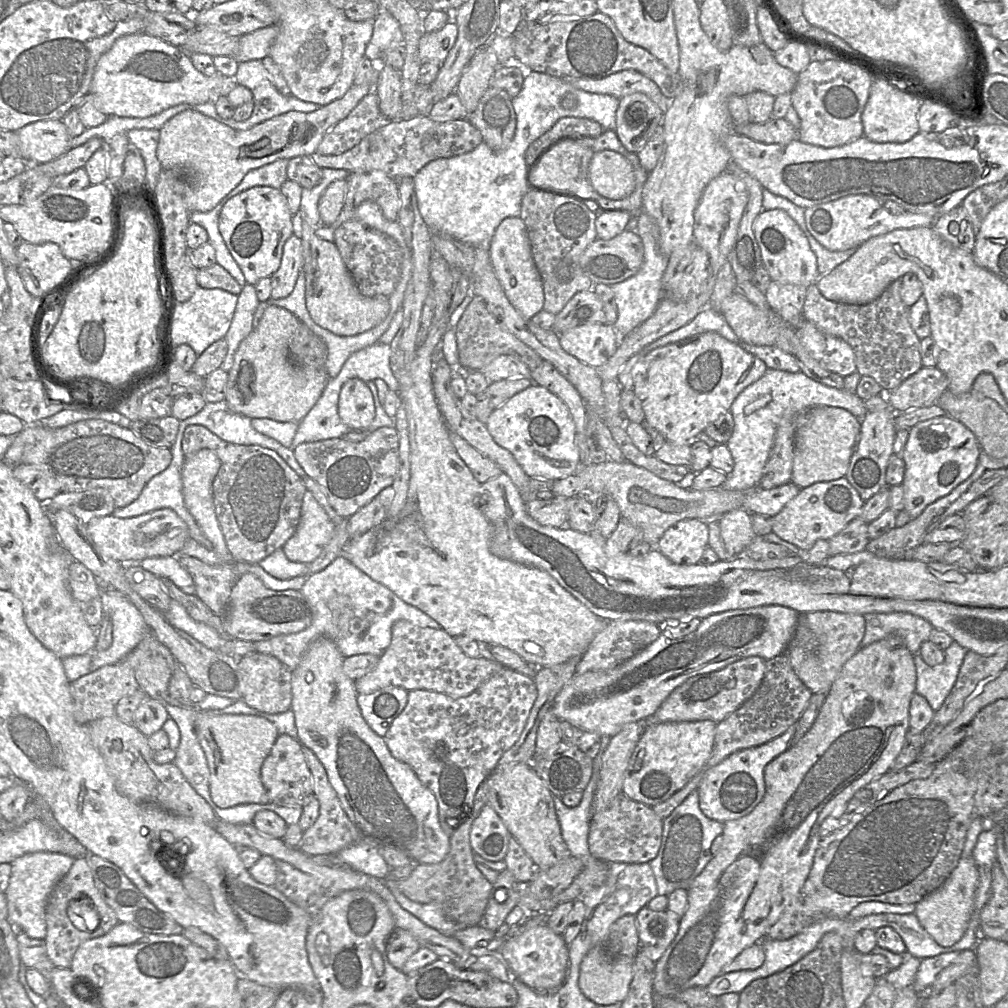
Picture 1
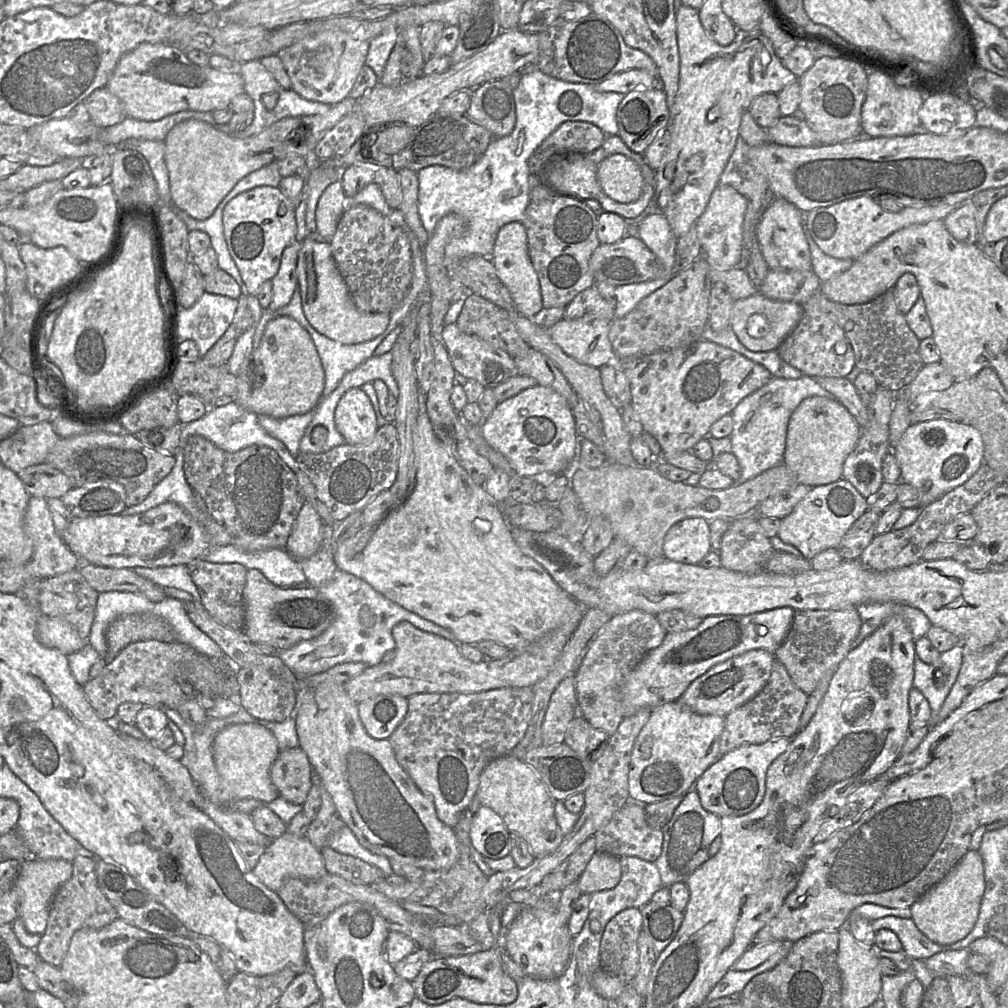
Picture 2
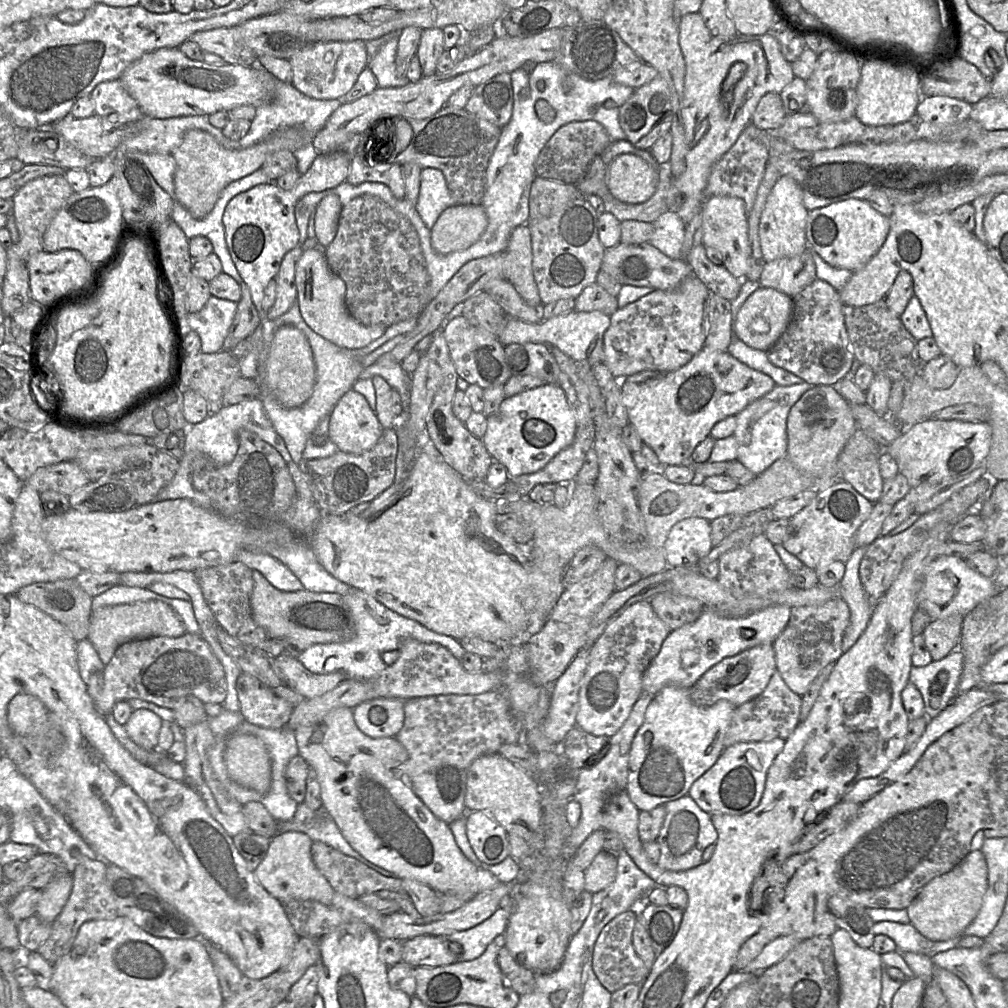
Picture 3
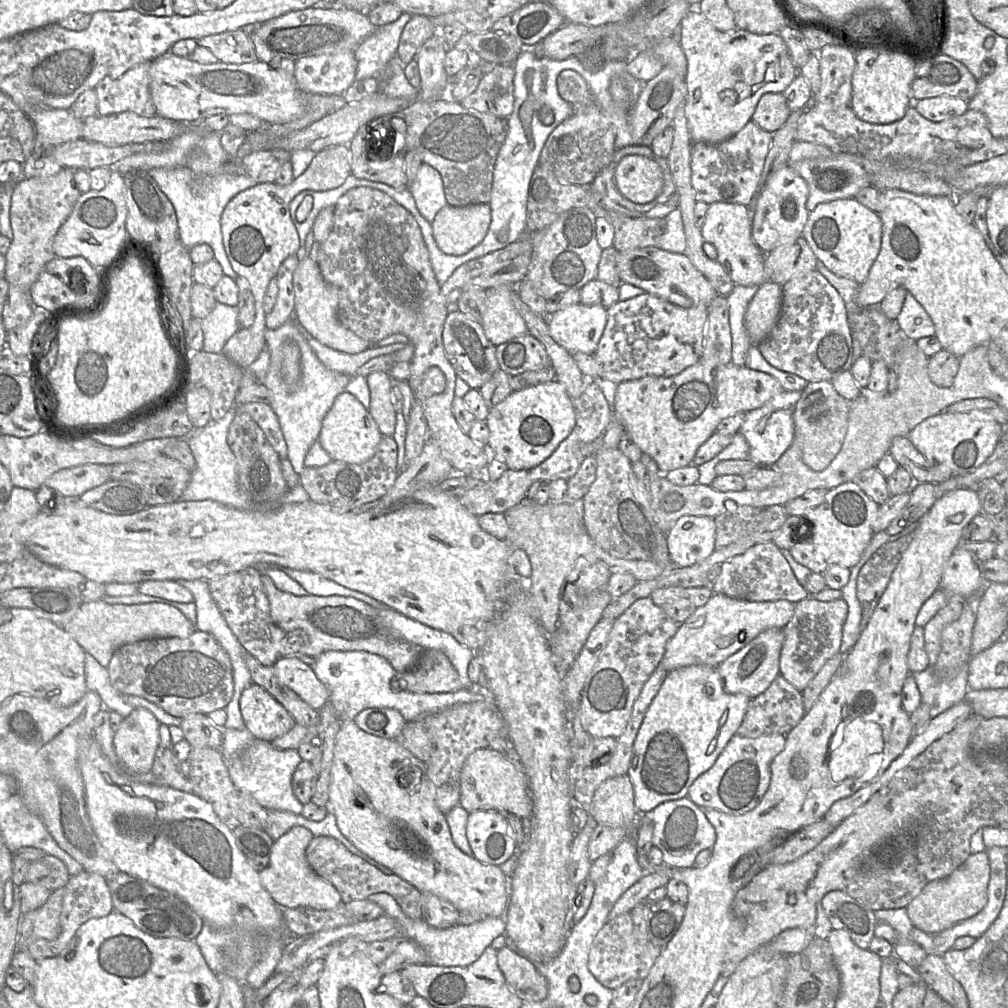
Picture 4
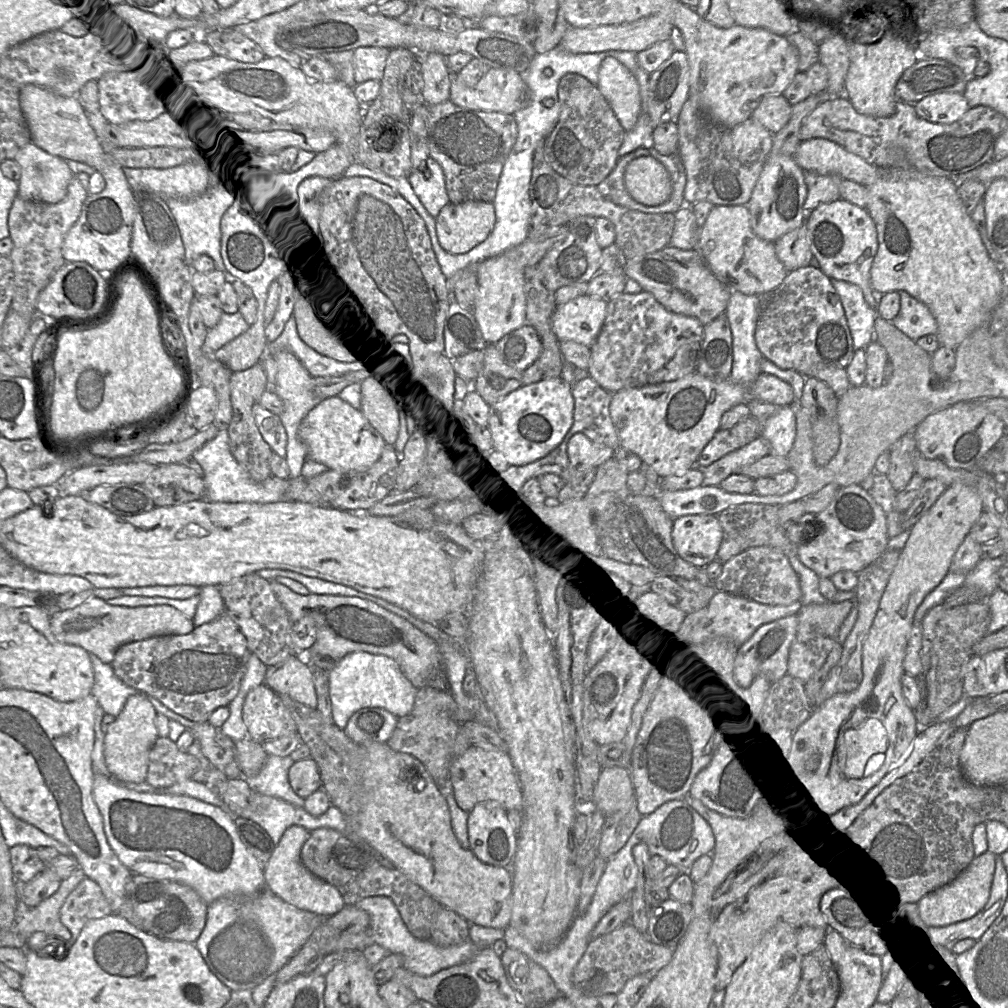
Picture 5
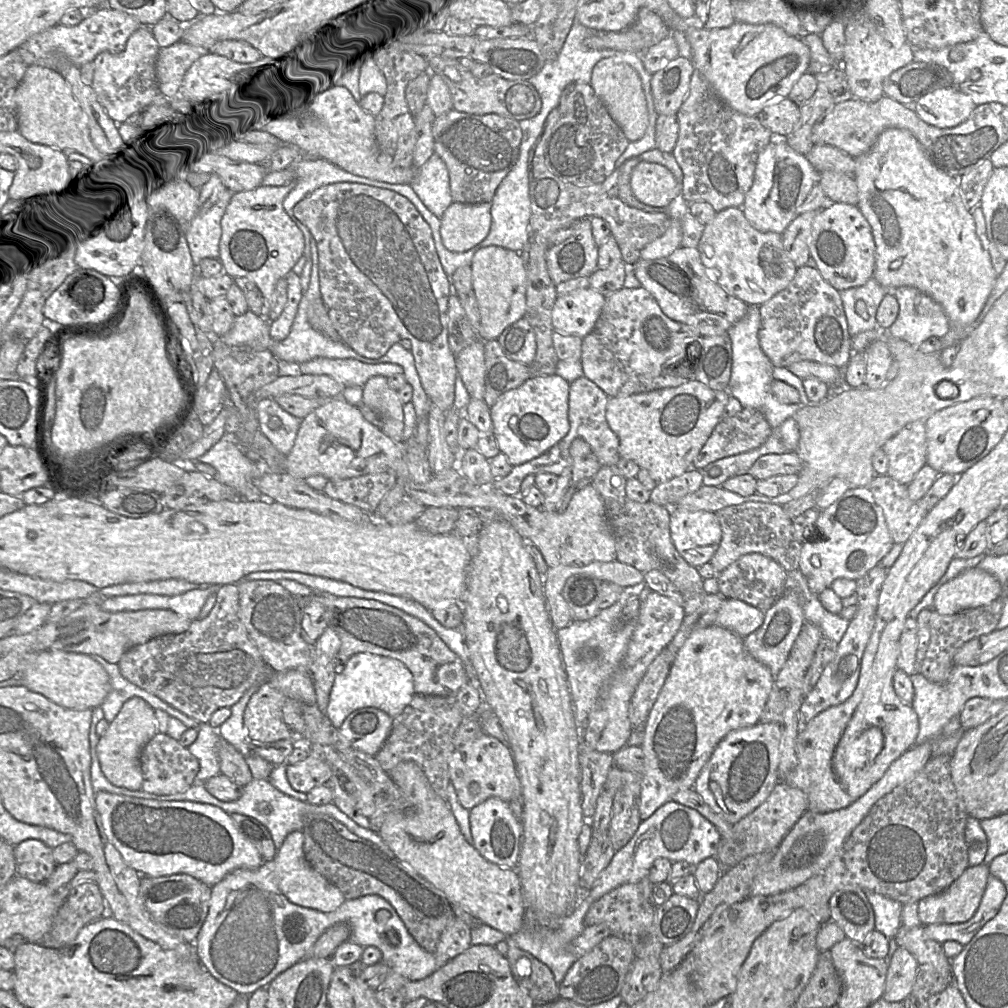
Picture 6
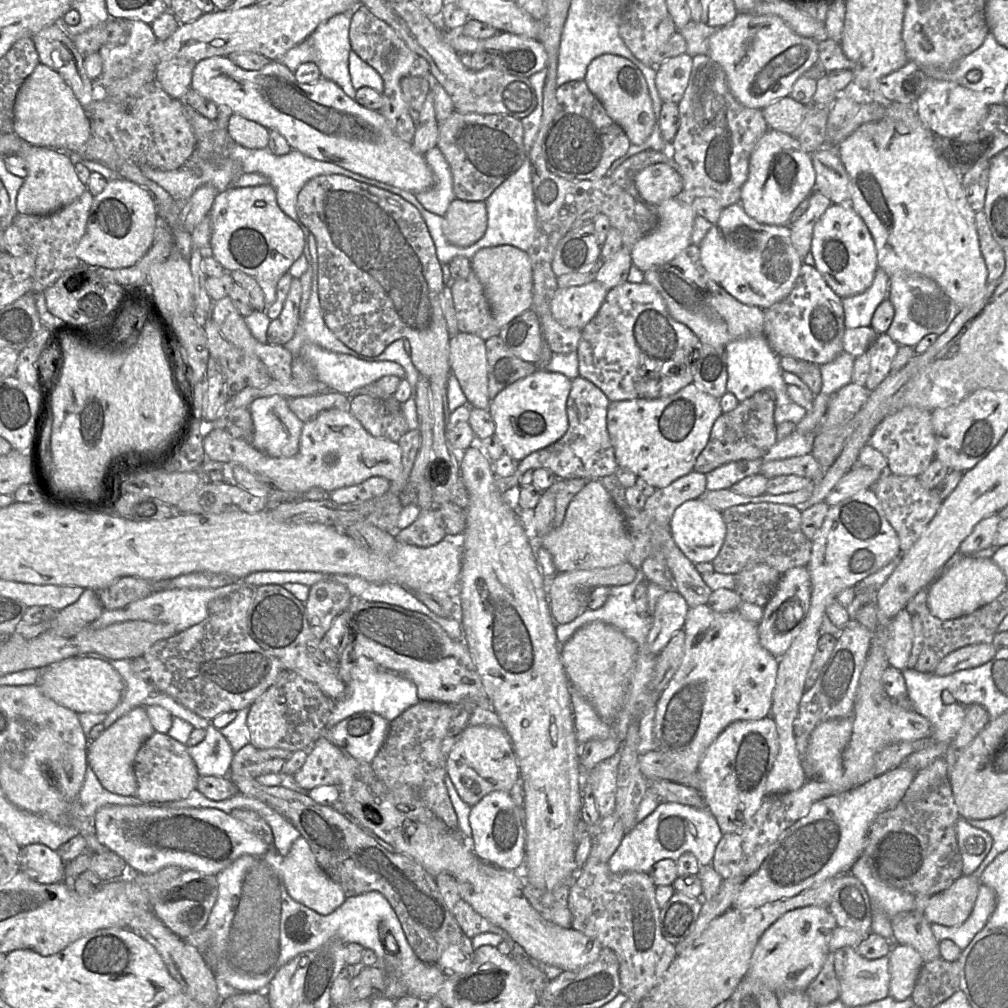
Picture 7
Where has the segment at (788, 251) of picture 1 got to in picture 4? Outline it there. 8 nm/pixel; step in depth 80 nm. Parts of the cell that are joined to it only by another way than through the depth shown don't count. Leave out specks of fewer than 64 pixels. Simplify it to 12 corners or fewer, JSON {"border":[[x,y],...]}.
{"border":[[789,165],[768,178],[751,222],[763,253],[802,236],[807,183]]}

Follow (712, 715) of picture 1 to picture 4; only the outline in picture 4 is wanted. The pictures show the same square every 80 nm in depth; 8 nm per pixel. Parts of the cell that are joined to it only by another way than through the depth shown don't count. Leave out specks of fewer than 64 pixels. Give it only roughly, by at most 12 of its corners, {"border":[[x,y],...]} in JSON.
{"border":[[783,628],[717,666],[723,691],[762,694],[780,674]]}

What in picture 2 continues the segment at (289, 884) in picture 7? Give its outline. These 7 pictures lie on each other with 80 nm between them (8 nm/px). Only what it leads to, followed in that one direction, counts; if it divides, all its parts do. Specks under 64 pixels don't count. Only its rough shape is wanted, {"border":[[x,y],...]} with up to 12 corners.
{"border":[[288,831],[270,841],[252,872],[277,892],[288,878],[327,873],[320,850]]}

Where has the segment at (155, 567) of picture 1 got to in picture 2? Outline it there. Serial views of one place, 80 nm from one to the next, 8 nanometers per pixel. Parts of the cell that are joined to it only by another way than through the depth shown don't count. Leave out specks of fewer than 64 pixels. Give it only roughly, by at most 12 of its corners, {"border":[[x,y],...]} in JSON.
{"border":[[186,565],[131,568],[161,587],[201,597]]}

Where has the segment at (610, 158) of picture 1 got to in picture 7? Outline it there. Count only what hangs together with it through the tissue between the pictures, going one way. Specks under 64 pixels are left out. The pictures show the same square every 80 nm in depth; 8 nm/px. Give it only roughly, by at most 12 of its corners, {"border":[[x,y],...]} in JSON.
{"border":[[673,164],[636,175],[642,202],[653,207],[677,198],[683,179]]}

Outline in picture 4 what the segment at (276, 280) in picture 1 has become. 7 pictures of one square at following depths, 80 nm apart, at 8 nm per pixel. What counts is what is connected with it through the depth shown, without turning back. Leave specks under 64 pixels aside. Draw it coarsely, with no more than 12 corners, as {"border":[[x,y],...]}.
{"border":[[297,254],[280,265],[278,295],[268,329],[277,329],[295,316],[293,275]]}

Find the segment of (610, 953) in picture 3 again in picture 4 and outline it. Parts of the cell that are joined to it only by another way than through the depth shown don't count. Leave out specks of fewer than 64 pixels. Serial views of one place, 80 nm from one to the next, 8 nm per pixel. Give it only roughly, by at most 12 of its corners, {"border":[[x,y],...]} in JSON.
{"border":[[628,912],[608,920],[588,968],[614,990],[645,979],[662,948],[638,942]]}

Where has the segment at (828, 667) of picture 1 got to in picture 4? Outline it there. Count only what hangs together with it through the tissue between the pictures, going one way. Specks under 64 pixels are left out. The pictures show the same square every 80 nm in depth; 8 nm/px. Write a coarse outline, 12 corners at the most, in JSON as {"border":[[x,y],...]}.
{"border":[[809,595],[783,628],[779,672],[802,692],[840,652],[848,605]]}

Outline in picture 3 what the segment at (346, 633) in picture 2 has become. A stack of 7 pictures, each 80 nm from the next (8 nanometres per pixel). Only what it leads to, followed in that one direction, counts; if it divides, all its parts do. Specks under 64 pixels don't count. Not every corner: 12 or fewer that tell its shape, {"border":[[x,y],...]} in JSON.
{"border":[[358,588],[346,642],[314,644],[297,659],[312,673],[374,679],[382,654],[408,638],[460,661],[460,640],[398,614]]}

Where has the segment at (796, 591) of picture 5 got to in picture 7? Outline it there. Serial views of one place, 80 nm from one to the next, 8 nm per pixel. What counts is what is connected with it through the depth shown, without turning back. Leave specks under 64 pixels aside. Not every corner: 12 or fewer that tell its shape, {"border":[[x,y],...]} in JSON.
{"border":[[755,564],[734,575],[743,602],[764,608],[782,574]]}

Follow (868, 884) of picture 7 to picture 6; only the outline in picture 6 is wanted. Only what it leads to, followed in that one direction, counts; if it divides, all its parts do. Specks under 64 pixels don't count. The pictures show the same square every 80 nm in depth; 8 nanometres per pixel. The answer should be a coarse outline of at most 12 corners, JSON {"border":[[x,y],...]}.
{"border":[[864,891],[873,909],[875,928],[895,937],[903,905]]}

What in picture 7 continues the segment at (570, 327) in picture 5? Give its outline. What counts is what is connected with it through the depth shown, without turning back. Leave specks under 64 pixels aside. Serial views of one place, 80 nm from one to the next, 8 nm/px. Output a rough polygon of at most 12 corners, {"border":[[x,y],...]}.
{"border":[[596,280],[558,288],[551,301],[562,326],[582,329],[607,291]]}

